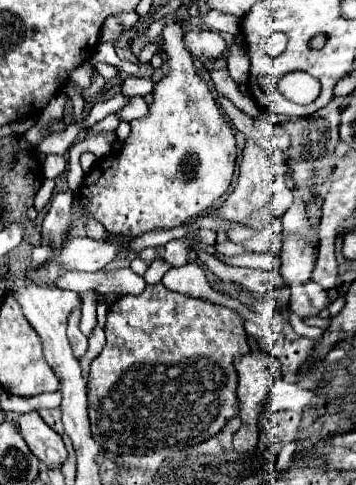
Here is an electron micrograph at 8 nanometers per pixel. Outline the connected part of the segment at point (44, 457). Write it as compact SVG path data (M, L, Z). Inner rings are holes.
M29 411L25 415L19 417L17 421L19 433L25 439L25 443L29 445L31 453L45 463L51 469L57 469L65 463L67 459L67 449L63 445L61 435L57 435L43 419L37 411Z

